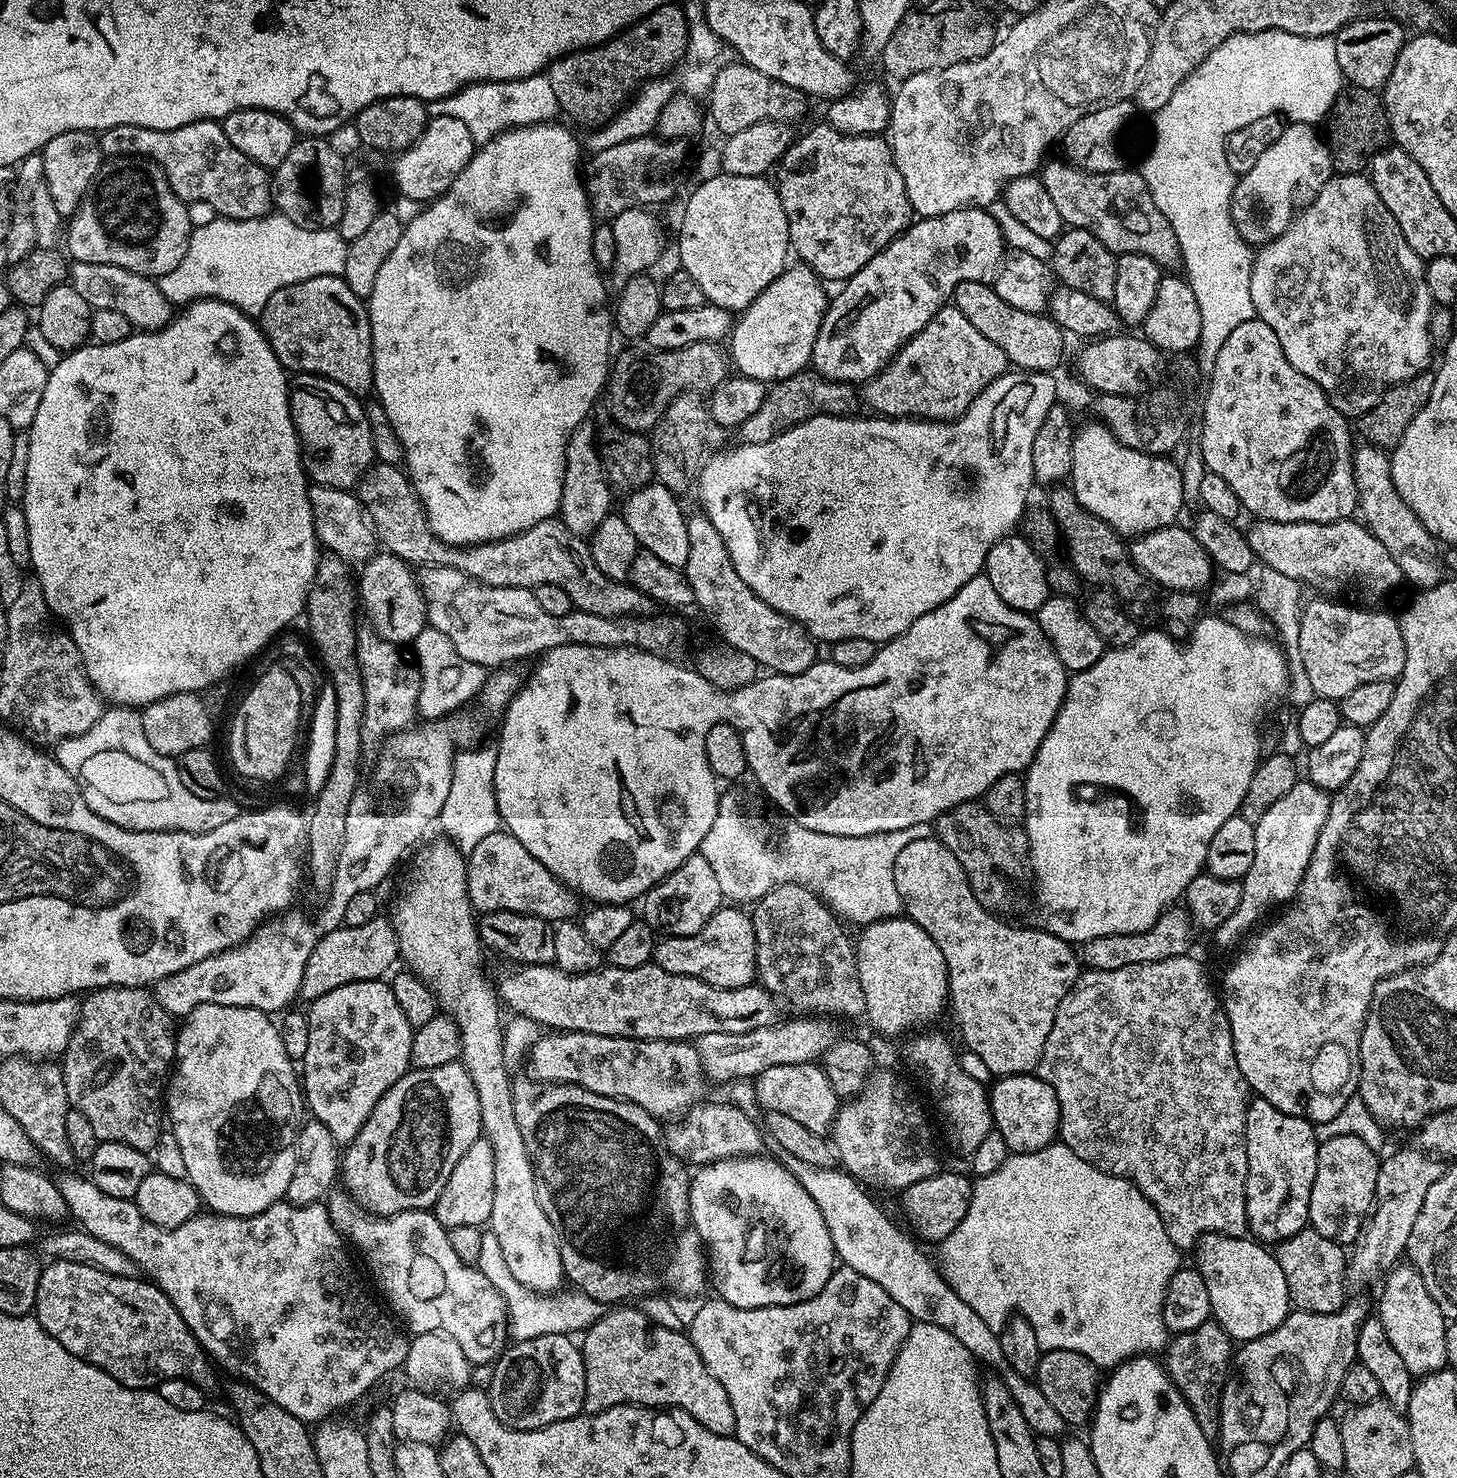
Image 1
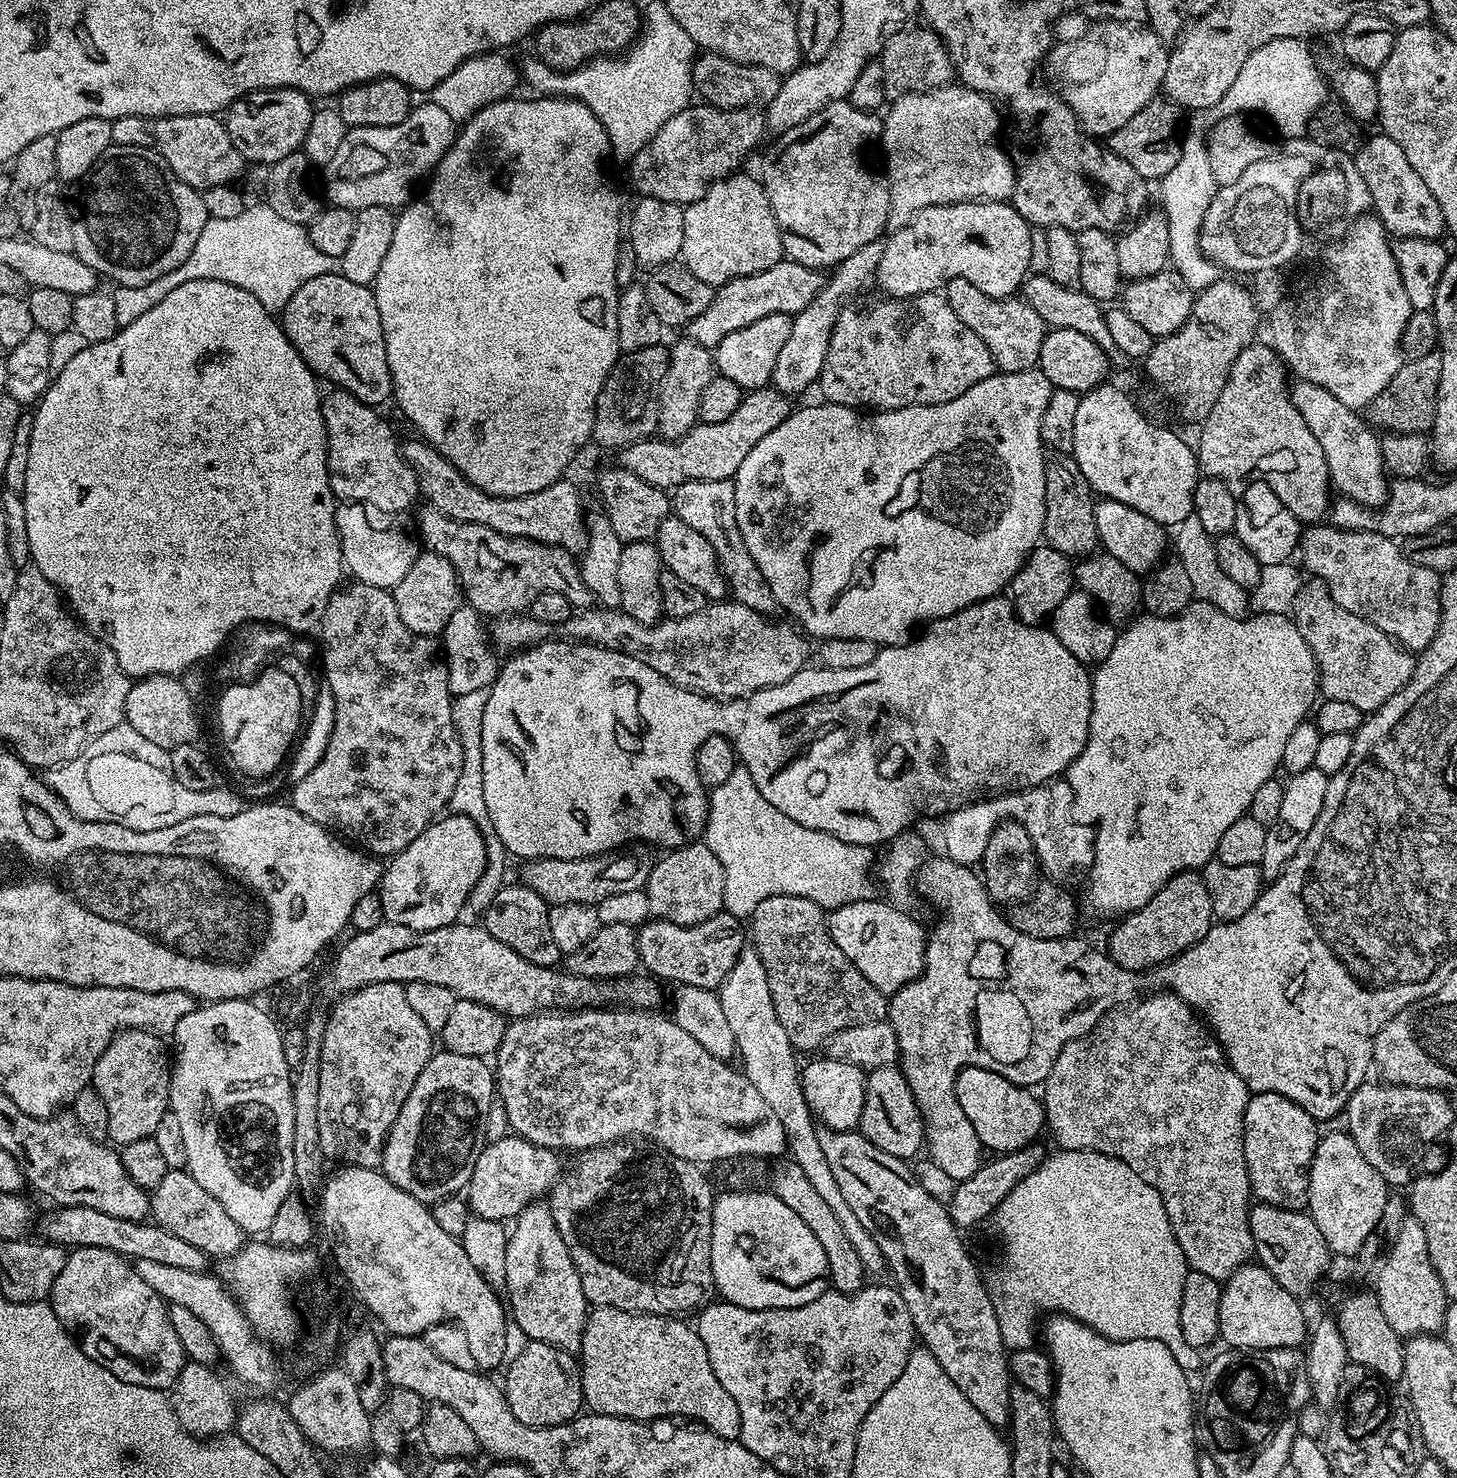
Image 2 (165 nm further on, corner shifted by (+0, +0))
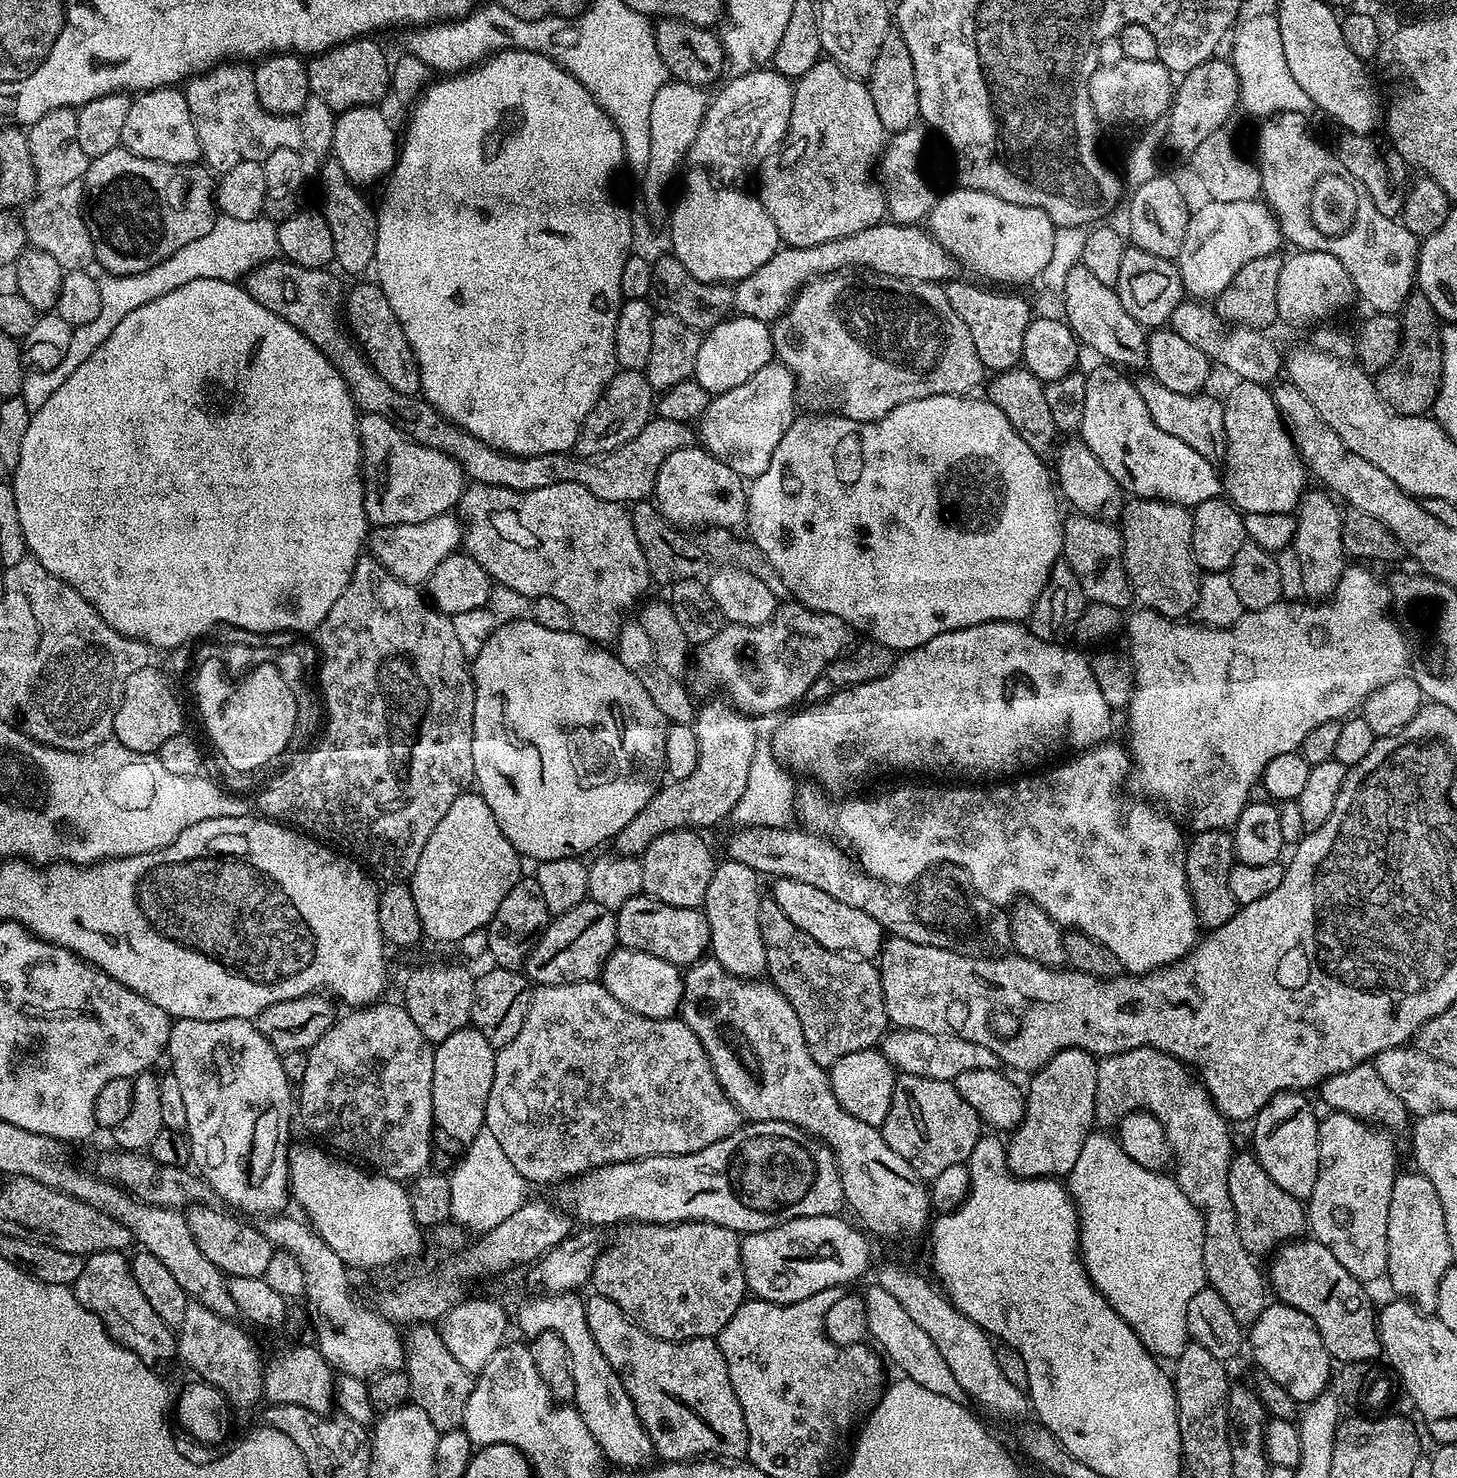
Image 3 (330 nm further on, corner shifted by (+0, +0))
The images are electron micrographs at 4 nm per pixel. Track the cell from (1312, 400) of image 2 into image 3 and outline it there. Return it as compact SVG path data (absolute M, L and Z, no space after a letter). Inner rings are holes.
M1192 298L1181 299L1176 305L1174 314L1170 321L1170 328L1174 334L1186 338L1191 345L1195 346L1197 353L1209 356L1212 360L1220 360L1224 368L1229 368L1241 381L1249 380L1255 384L1271 385L1271 380L1282 372L1282 352L1276 349L1276 344L1270 337L1264 336L1263 331L1243 326L1233 327L1232 332L1224 336L1222 321L1211 307L1208 308L1204 302L1197 302Z

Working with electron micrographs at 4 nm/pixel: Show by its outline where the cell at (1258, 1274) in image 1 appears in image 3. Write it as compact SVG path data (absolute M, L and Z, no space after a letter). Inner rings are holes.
M1269 1303L1247 1333L1246 1340L1249 1345L1252 1343L1252 1356L1257 1366L1268 1375L1267 1379L1282 1386L1282 1390L1297 1402L1320 1396L1333 1379L1334 1361L1322 1342L1322 1334L1318 1334L1318 1326L1314 1326L1302 1310L1294 1310L1294 1306Z

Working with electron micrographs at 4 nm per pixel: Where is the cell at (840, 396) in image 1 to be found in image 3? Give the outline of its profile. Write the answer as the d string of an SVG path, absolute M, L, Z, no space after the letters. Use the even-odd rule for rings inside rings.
M277 258L267 260L265 264L257 264L247 276L243 277L242 287L250 294L250 298L254 298L254 302L262 302L266 310L290 322L294 330L301 332L310 342L314 342L314 346L318 346L318 350L322 350L322 354L326 354L330 366L334 366L334 370L342 374L342 382L346 382L352 395L352 401L356 403L361 413L382 414L382 418L391 420L414 442L422 446L430 446L430 450L442 450L442 454L453 456L462 466L465 477L469 481L490 486L502 486L519 492L542 490L542 486L554 486L558 482L575 482L578 486L586 486L586 490L590 490L594 498L606 498L606 502L628 506L633 502L647 501L653 495L656 486L658 466L662 466L664 459L674 454L674 450L682 450L693 443L694 432L689 425L653 418L630 442L626 442L621 448L615 448L612 452L597 455L595 458L577 458L568 452L538 454L537 456L511 456L508 452L500 452L486 442L474 438L474 434L470 434L464 428L459 428L454 422L447 420L427 400L420 396L398 394L398 390L389 386L386 378L382 378L382 374L378 374L372 363L365 358L360 345L352 339L347 327L342 323L342 316L338 311L342 304L342 292L340 296L340 284L330 273L328 268L307 268L292 264L289 260Z

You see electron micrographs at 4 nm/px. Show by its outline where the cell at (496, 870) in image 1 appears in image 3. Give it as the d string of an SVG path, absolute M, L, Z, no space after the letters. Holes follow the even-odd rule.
M723 699L712 700L709 704L700 704L694 717L694 727L696 737L700 746L698 748L698 766L690 778L682 778L675 782L668 782L661 787L654 798L646 805L636 817L617 834L614 847L620 854L642 854L658 838L667 832L673 832L679 828L689 830L705 830L712 828L715 824L720 824L725 819L731 817L734 806L738 806L738 798L742 798L742 793L746 790L746 781L750 778L750 762L754 762L758 745L756 745L756 728L753 717L735 709L731 703Z

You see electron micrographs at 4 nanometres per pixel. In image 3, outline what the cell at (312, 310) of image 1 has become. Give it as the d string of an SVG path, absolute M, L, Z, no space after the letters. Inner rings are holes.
M379 284L354 285L343 301L342 316L352 339L389 386L398 390L398 394L420 396L420 371L414 350L410 350L410 342L406 342L406 334L402 334L402 326L398 326L398 318L394 318L394 310L390 310L390 302L386 302L386 294L382 294Z

